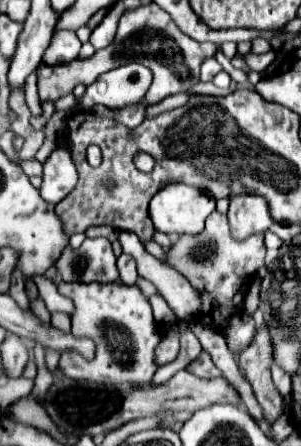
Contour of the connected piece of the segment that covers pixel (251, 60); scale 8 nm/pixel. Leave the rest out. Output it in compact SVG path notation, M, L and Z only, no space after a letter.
M269 50L269 52L265 52L265 54L253 54L253 56L249 56L249 58L247 58L247 64L251 66L251 70L261 72L261 70L265 70L273 60L275 60L275 50Z

